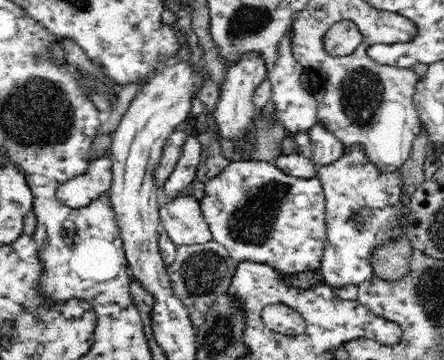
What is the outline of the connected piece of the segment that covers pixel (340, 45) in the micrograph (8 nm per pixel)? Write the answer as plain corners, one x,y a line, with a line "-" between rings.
343,20
333,24
326,33
326,50
335,55
353,53
362,42
362,33
351,20

